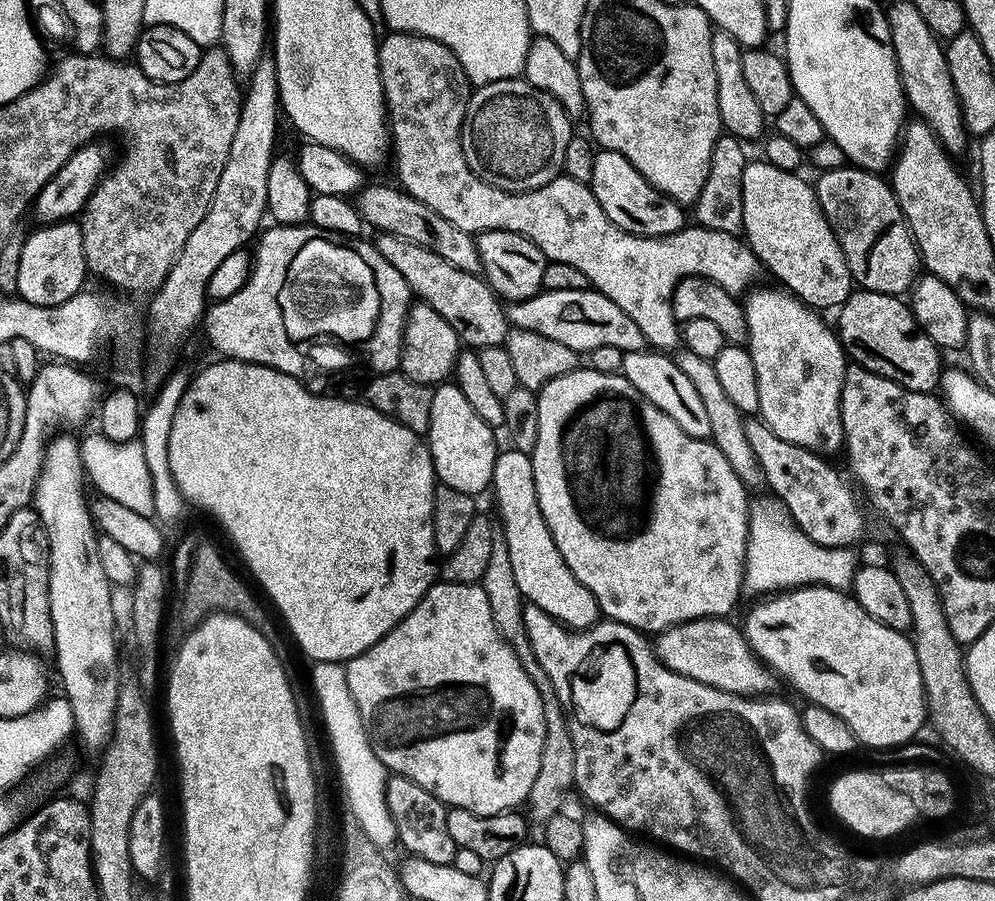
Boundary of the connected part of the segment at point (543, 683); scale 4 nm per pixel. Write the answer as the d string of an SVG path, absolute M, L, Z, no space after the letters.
M496 530L493 534L493 546L491 547L490 562L487 563L486 572L482 583L486 590L486 598L490 598L490 614L494 614L494 626L502 634L502 638L514 650L514 654L522 662L526 674L530 674L530 682L538 690L538 694L544 703L544 725L546 726L546 738L542 742L542 762L538 766L538 778L534 778L534 786L530 790L526 801L527 815L538 822L545 822L565 806L564 799L568 791L573 791L576 783L574 766L576 765L576 747L572 741L570 720L564 717L565 705L554 694L554 686L550 678L546 678L546 670L542 670L542 662L534 658L534 646L530 646L530 638L526 634L526 622L524 621L525 599L518 590L518 582L514 578L514 570L510 566L510 554L506 550L503 531Z

